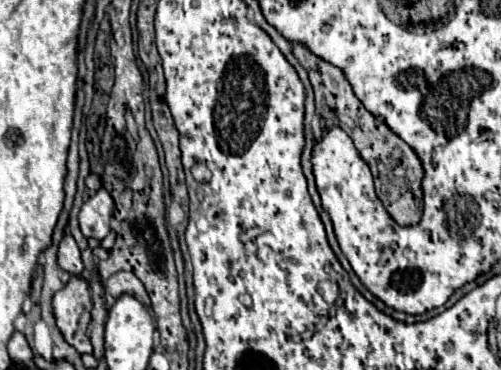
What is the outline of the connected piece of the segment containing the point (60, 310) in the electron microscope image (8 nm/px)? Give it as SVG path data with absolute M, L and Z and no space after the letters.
M70 278L70 282L54 294L52 300L56 326L60 328L64 340L74 346L80 354L92 354L90 338L86 336L92 312L92 294L84 278Z

